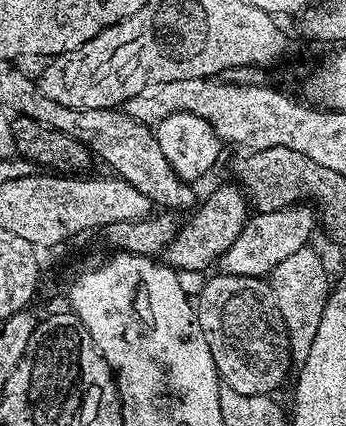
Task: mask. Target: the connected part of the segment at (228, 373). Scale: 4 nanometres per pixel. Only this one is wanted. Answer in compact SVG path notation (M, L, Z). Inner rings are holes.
M219 272L217 276L203 287L198 301L196 297L196 312L200 327L204 331L204 339L208 339L208 347L212 351L219 378L226 387L238 391L240 395L273 394L273 389L285 379L290 365L292 369L292 358L290 343L286 340L285 329L282 328L282 319L274 306L269 280L224 272ZM222 341L226 341L227 347L234 353L222 353Z

